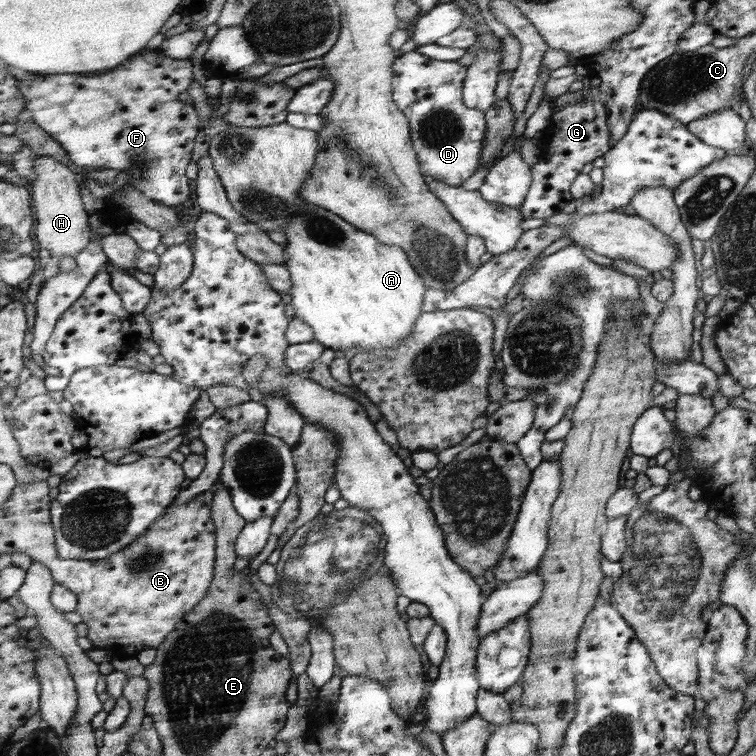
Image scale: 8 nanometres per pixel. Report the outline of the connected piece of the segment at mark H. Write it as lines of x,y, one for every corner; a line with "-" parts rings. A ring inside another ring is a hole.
40,156
34,160
32,192
34,195
34,212
37,217
37,240
42,249
50,252
50,259
44,266
44,279
60,273
59,262
65,256
75,257
89,247
94,232
89,228
89,215
82,205
78,184
80,176
68,169
66,165
48,157

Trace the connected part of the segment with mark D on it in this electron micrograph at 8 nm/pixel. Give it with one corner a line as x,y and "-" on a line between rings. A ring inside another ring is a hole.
416,50
400,54
393,62
393,100
409,118
421,172
454,186
461,185
478,171
488,130
485,113
466,107
464,82
467,71
467,66
458,61
435,60

